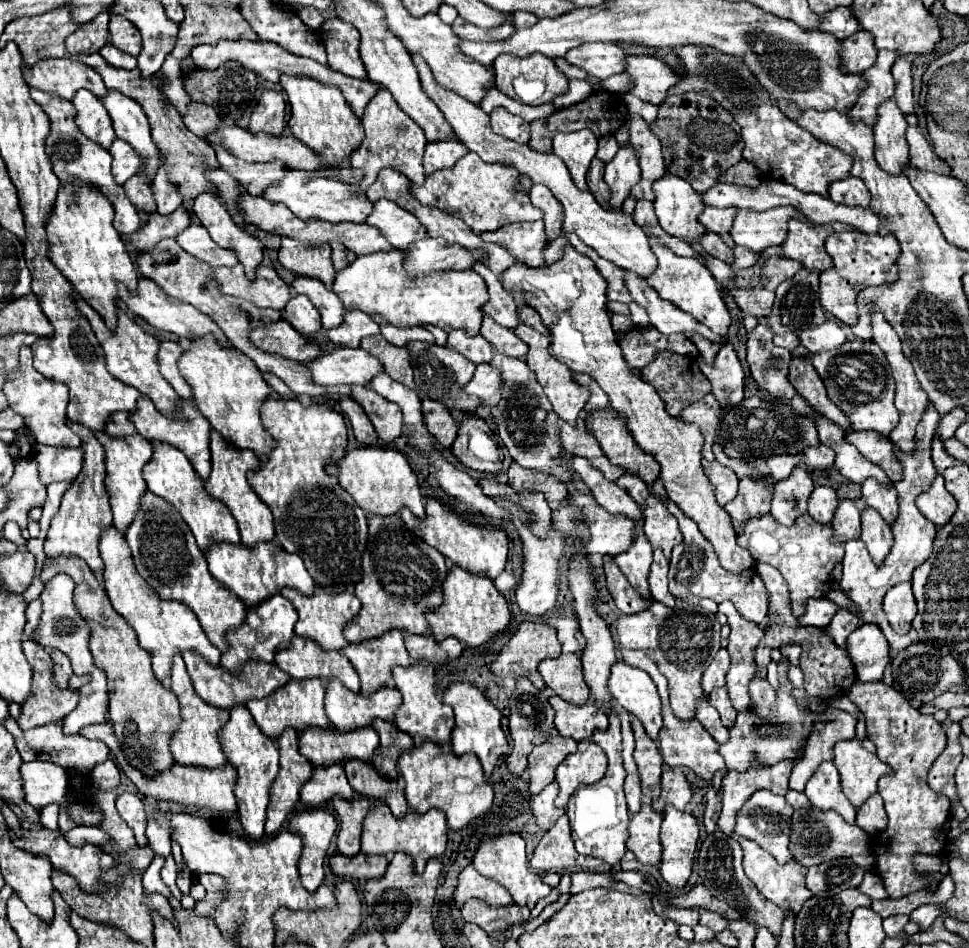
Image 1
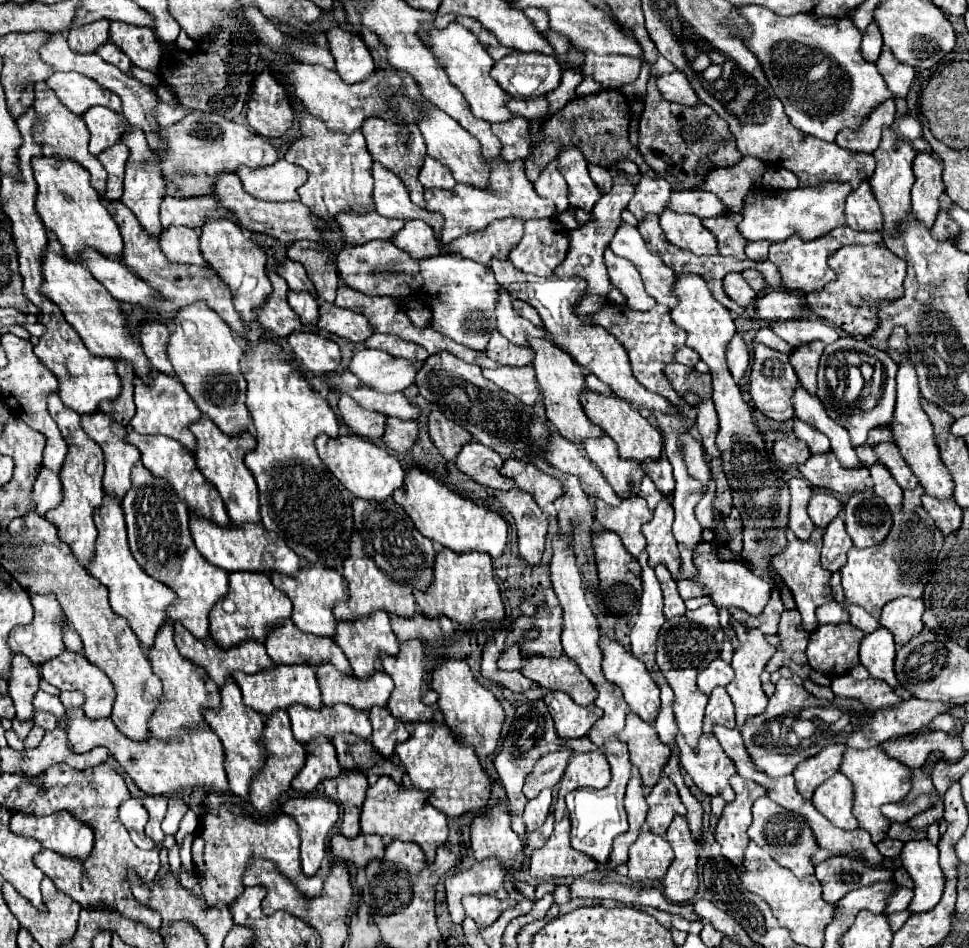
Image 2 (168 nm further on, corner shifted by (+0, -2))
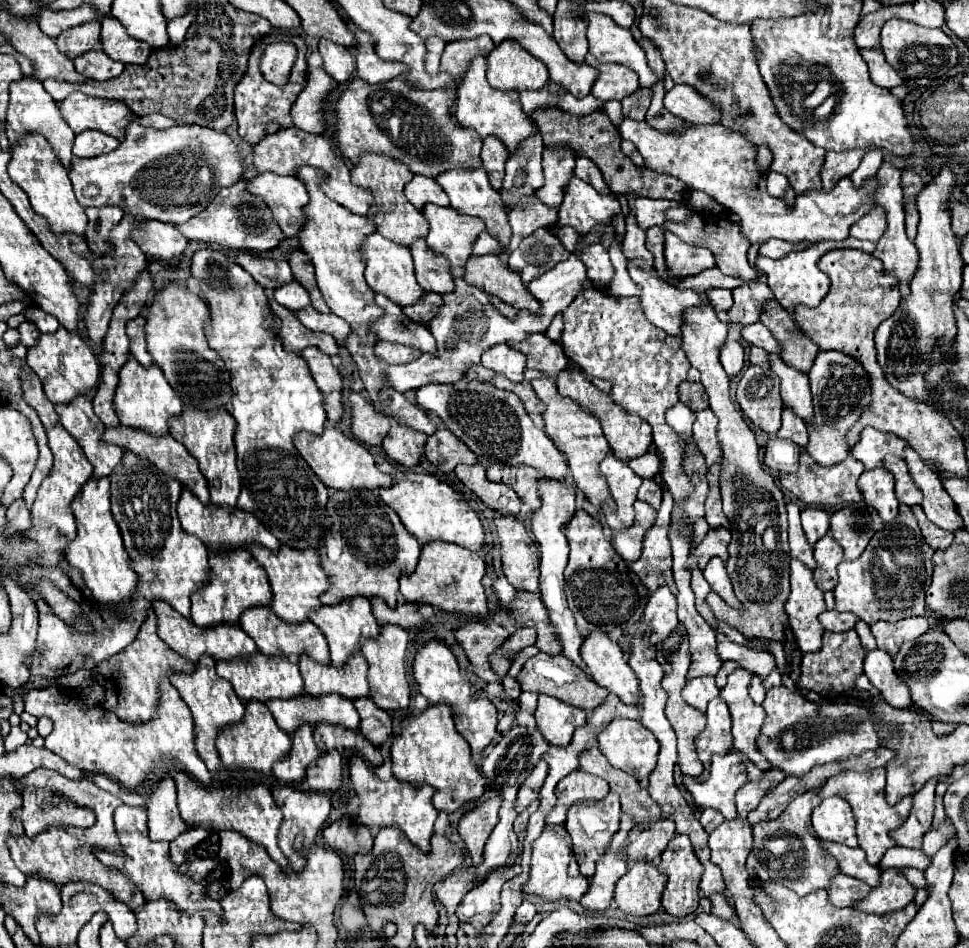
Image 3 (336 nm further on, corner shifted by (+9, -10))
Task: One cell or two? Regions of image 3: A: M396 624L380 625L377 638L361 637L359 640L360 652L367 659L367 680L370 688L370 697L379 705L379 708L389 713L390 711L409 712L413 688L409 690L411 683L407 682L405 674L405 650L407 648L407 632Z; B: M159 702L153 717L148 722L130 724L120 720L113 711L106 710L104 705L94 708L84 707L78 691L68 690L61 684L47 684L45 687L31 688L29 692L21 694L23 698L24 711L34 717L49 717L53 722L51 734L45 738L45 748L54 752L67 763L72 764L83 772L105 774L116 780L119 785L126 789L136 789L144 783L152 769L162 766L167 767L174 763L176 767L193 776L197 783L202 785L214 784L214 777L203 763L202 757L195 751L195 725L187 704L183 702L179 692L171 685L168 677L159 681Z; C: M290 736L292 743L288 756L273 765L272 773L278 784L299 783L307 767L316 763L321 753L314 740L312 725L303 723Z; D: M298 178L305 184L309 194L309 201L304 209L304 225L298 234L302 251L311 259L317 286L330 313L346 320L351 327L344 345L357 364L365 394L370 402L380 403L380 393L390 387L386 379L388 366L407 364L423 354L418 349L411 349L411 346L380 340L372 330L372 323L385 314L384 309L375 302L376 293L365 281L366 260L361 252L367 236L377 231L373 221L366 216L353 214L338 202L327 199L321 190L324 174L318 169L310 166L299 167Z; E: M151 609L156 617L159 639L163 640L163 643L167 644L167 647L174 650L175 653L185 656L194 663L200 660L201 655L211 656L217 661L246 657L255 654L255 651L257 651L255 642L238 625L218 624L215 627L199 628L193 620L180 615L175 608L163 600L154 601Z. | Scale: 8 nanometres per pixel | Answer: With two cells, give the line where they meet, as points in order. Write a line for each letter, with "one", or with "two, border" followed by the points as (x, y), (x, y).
A: one
B: one
C: one
D: two, border (379, 339), (373, 350), (380, 358), (390, 364)
E: one

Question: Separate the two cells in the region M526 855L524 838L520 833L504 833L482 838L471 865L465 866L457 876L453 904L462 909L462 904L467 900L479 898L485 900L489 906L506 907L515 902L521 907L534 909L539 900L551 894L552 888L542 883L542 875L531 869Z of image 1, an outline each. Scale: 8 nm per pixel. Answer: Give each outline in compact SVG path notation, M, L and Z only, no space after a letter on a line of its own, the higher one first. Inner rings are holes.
M504 833L493 837L484 837L477 846L471 865L484 877L504 886L512 896L513 902L521 907L534 909L539 900L548 897L552 888L543 884L540 872L535 872L526 858L524 838L520 833Z
M472 865L465 866L457 876L457 884L453 893L453 904L462 909L462 904L471 898L485 900L487 905L506 907L513 902L508 890L500 883L484 877Z

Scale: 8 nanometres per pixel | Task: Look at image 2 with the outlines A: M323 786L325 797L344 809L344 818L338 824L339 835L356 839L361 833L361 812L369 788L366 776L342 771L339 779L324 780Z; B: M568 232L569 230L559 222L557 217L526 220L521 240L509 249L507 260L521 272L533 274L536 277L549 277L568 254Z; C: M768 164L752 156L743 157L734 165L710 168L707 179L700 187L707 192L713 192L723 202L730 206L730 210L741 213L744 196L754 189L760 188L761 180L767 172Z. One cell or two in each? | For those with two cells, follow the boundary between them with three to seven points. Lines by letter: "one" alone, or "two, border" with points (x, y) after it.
A: one
B: one
C: one

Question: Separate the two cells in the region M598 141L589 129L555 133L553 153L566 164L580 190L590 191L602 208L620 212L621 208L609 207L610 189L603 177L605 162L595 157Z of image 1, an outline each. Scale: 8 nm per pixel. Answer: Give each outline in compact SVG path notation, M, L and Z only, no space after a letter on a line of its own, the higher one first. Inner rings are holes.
M589 129L555 133L553 153L566 164L572 181L583 191L589 191L586 176L598 149L599 139Z
M594 157L588 169L586 181L591 194L594 195L598 204L602 208L610 210L612 212L620 212L621 208L609 207L610 189L608 184L604 182L605 162Z

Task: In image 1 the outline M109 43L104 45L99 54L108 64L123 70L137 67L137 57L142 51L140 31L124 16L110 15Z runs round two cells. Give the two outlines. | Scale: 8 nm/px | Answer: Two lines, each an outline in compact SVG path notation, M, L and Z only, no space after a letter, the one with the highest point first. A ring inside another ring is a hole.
M110 15L109 41L118 50L131 56L139 57L142 51L142 37L140 31L124 16Z
M111 42L104 45L102 49L99 50L99 54L105 58L108 64L111 64L115 68L132 70L137 67L137 57L122 52L122 50L118 50L118 48L112 45Z

